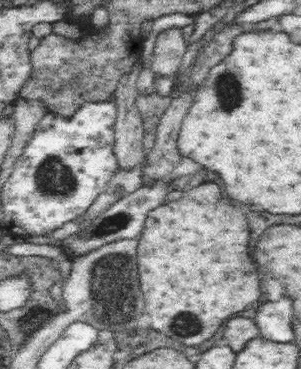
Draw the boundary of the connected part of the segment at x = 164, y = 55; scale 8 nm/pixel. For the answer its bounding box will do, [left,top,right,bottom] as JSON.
[150,28,186,79]

